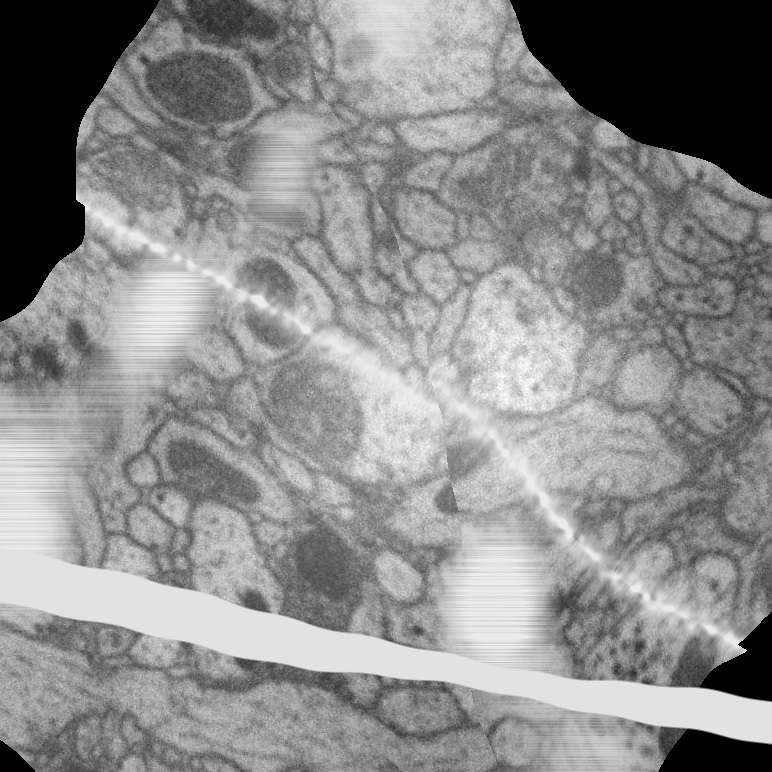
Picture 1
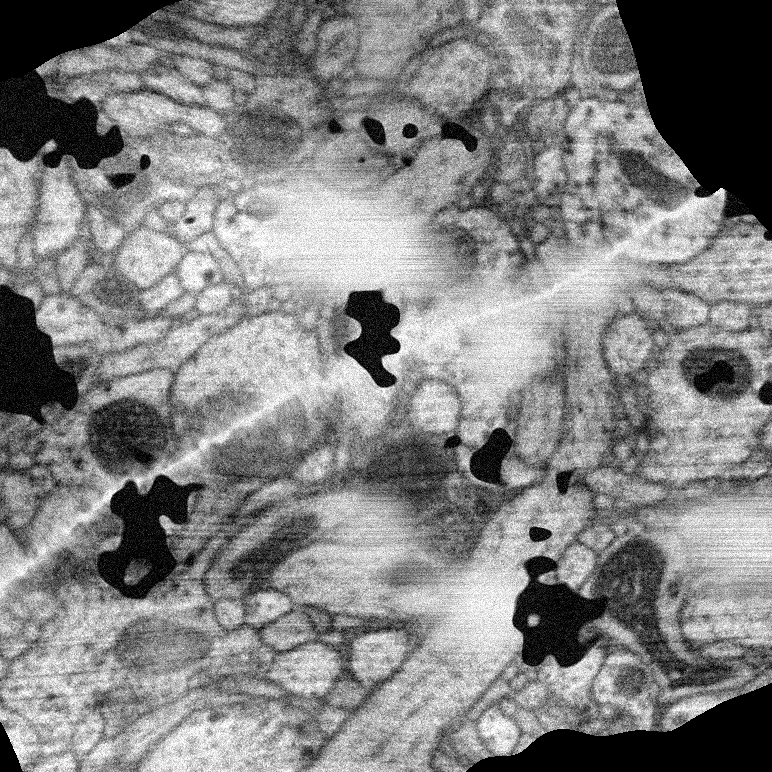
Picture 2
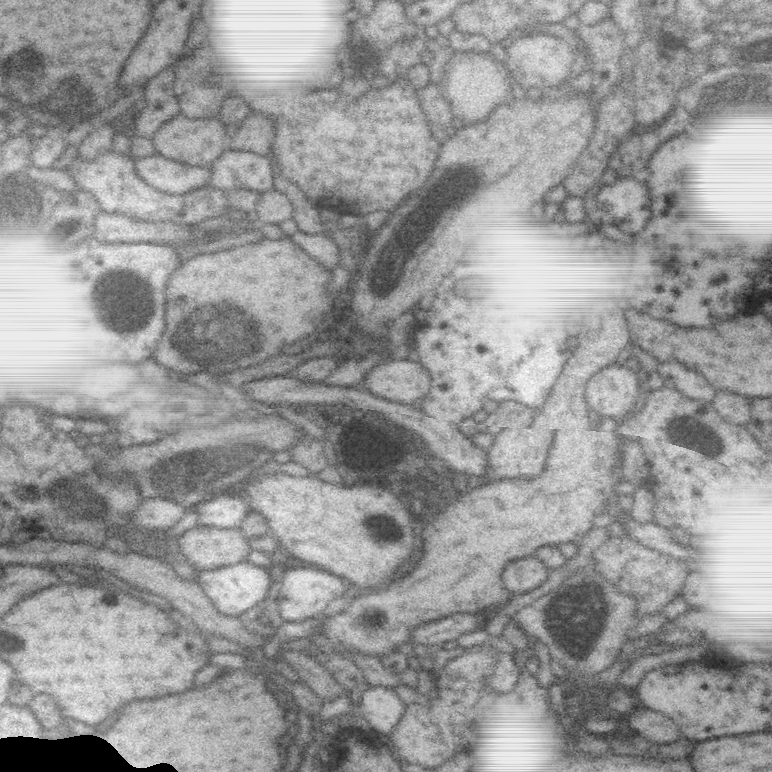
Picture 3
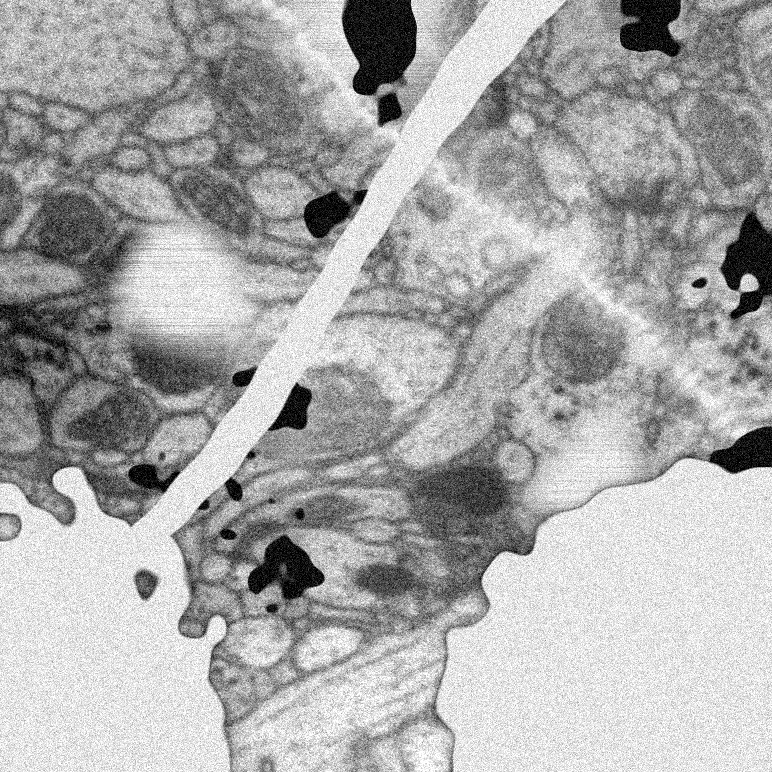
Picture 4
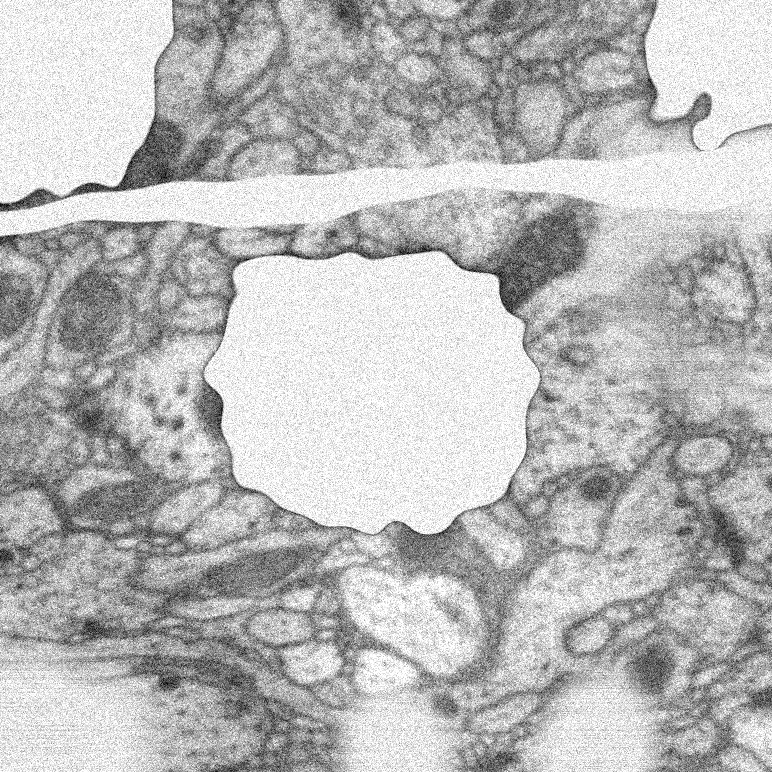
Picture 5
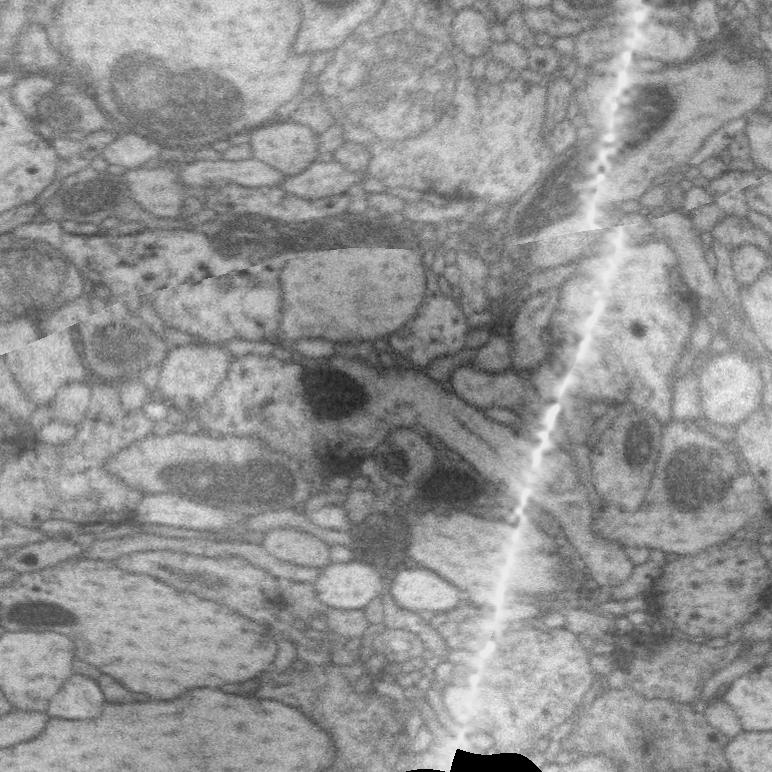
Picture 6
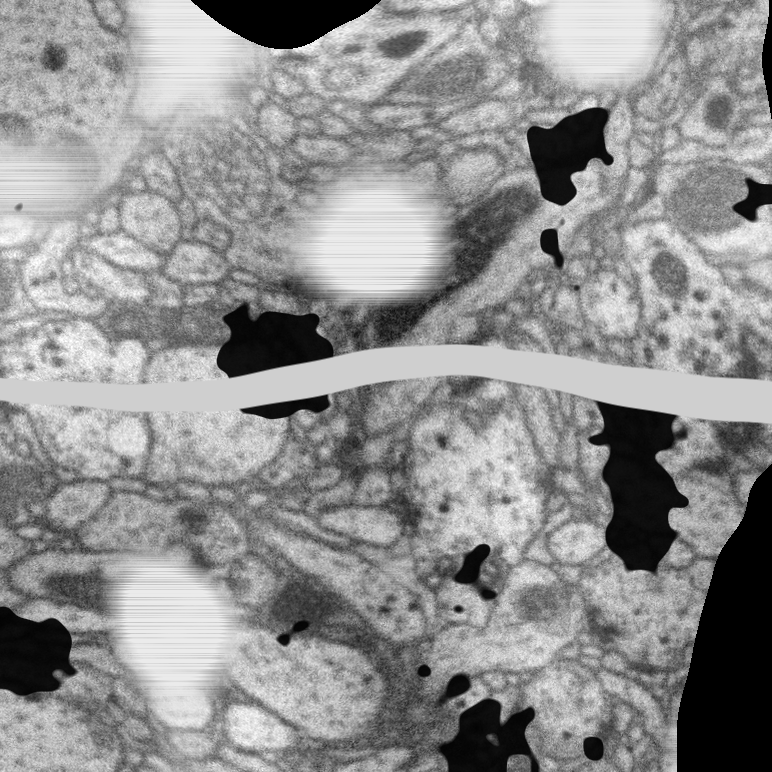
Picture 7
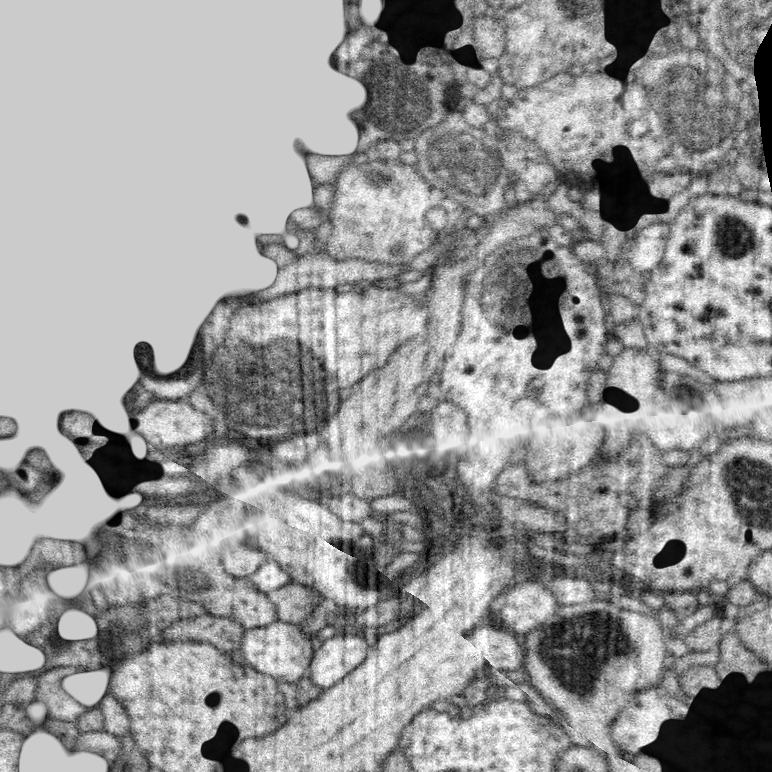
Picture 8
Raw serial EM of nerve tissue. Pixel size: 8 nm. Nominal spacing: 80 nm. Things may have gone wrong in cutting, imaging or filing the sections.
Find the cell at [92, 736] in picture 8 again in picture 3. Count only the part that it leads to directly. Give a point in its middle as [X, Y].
[12, 729]

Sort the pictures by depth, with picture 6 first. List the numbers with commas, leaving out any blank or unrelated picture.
6, 7, 5, 3, 1, 2, 4, 8

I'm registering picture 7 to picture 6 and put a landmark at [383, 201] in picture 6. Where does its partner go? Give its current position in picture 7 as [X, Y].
[248, 293]

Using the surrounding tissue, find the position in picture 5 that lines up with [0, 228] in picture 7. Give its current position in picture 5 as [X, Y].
[96, 250]

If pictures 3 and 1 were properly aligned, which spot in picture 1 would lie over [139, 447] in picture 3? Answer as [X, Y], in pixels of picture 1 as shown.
[172, 402]

